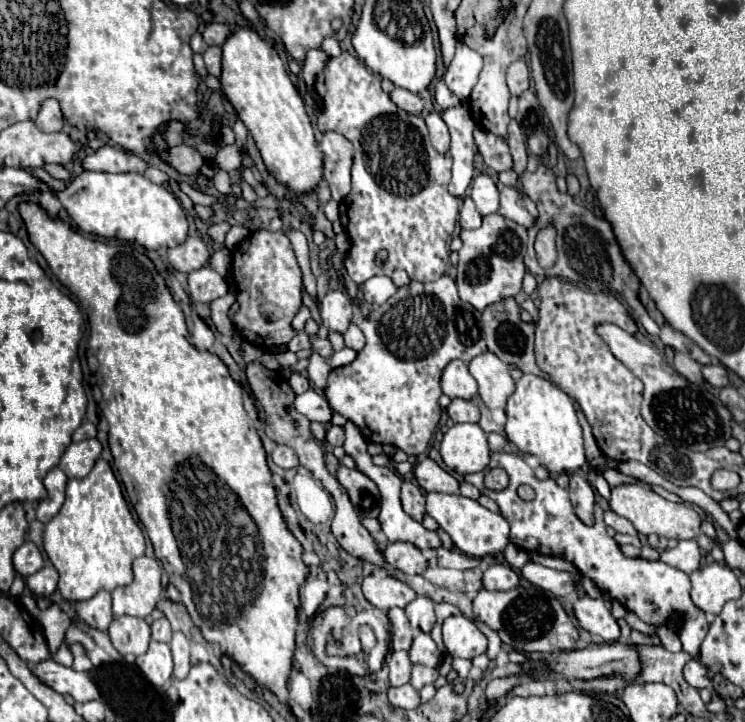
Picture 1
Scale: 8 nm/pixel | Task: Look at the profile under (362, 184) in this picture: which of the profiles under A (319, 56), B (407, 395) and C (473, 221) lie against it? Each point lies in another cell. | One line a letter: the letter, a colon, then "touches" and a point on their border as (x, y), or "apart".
A: touches (320, 72)
B: touches (430, 281)
C: touches (458, 213)

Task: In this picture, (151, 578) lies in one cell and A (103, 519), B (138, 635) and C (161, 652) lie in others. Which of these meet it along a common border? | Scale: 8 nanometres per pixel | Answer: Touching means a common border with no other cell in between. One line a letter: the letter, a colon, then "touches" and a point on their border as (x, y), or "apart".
A: touches (132, 573)
B: touches (123, 614)
C: apart

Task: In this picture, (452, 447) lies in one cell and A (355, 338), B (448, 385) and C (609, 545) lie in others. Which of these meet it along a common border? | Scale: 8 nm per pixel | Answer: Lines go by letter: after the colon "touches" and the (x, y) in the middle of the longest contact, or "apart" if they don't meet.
A: apart
B: apart
C: touches (474, 472)

